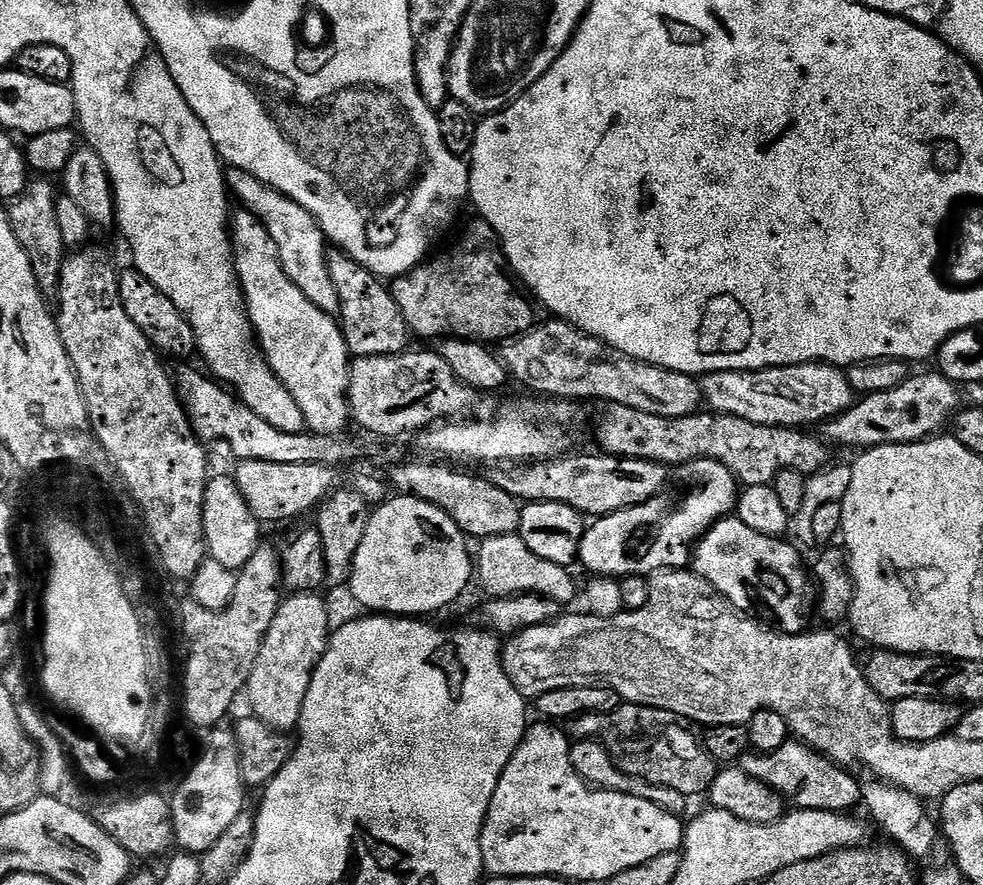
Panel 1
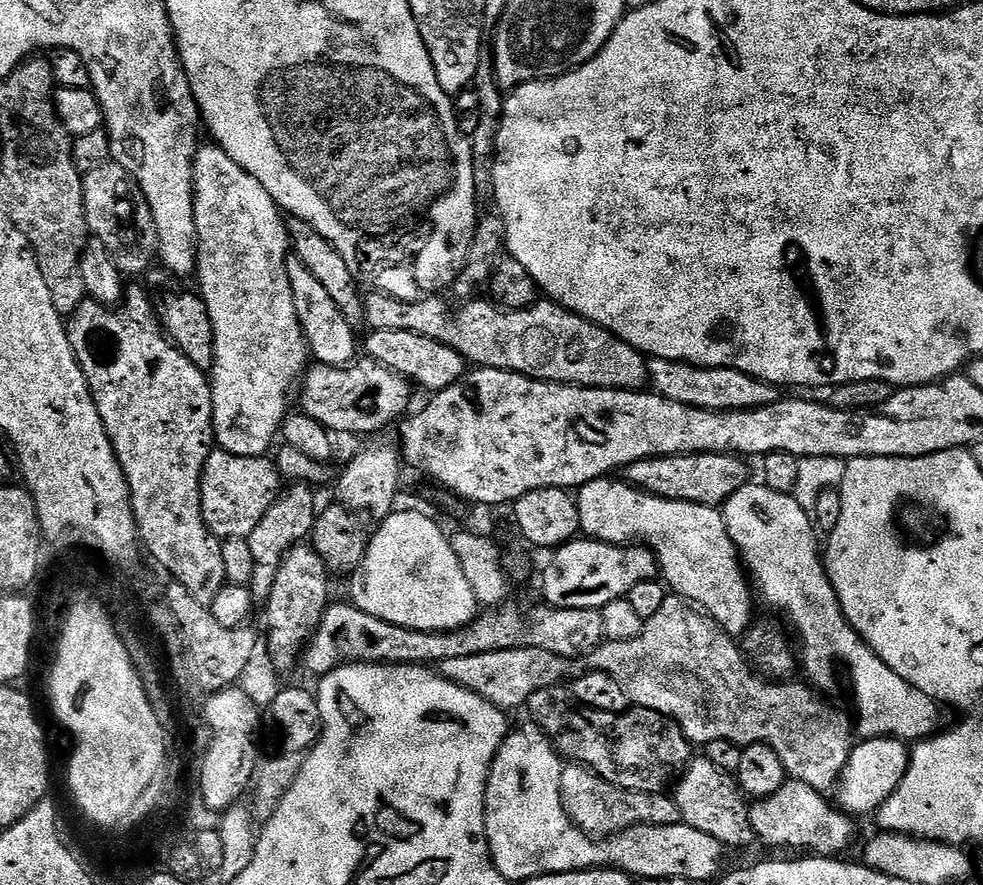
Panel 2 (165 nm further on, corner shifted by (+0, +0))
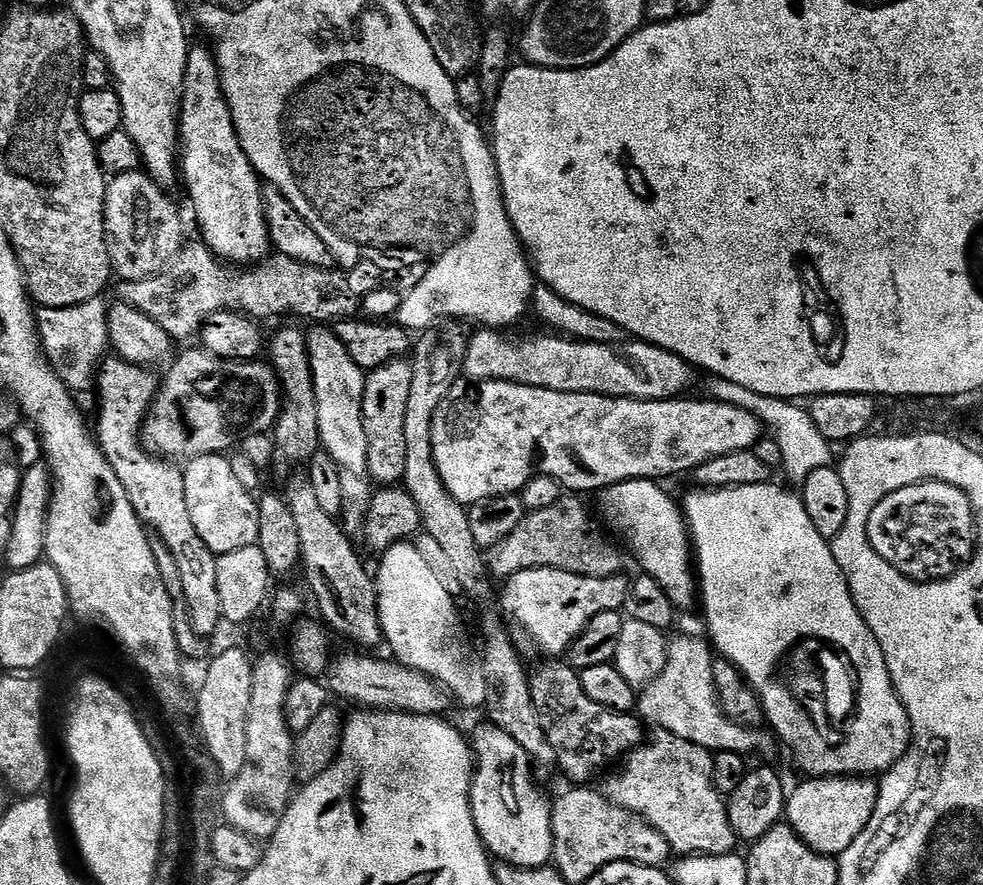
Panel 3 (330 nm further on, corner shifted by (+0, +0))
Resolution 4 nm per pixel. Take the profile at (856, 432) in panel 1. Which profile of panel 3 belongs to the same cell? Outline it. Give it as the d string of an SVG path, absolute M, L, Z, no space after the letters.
M481 380L479 382L458 382L446 394L442 406L438 406L434 426L432 427L432 445L434 446L434 458L438 466L438 474L454 494L457 502L465 506L471 506L483 500L493 500L499 496L511 496L519 493L532 481L533 476L549 476L559 482L569 493L584 494L580 492L599 493L600 489L608 488L612 484L621 484L627 480L654 480L659 481L660 476L676 476L679 472L691 473L701 464L710 462L714 458L722 458L726 454L734 454L738 450L752 450L762 439L762 425L760 419L750 410L742 410L736 406L714 400L688 400L689 398L677 398L674 400L627 400L626 398L610 398L598 394L566 394L558 390L542 390L525 384L514 382L502 382L501 380Z

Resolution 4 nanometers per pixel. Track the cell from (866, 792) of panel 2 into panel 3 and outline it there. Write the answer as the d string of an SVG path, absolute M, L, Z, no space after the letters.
M821 776L819 778L808 778L803 781L796 789L791 789L790 795L786 800L786 822L816 852L824 856L833 858L839 857L841 852L848 849L866 830L870 818L874 814L874 806L878 806L878 794L880 793L879 783L875 779L863 776Z

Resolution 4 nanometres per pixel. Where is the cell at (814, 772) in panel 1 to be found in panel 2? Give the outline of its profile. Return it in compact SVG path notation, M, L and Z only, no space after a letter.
M791 778L785 779L783 786L765 800L755 801L749 807L748 817L759 843L768 848L793 848L796 854L836 858L844 854L856 836L857 821L853 817L841 812L825 793Z

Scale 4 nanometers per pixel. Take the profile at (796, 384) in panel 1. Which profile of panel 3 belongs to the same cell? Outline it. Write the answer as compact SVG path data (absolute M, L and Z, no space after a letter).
M476 330L471 333L463 375L469 381L501 380L534 386L542 390L558 390L566 394L598 394L610 398L626 398L627 400L674 400L685 395L684 392L698 377L697 369L678 358L672 352L662 350L643 340L629 339L629 344L592 344L588 340L574 340L560 334L544 334L548 336L532 336L529 340L506 340L496 330Z

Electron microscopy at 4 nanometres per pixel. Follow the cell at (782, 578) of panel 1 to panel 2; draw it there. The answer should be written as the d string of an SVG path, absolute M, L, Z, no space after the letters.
M601 478L583 484L575 493L581 533L589 540L600 540L604 544L647 545L656 556L663 583L675 595L703 609L727 636L743 636L753 623L754 588L736 544L726 530L723 511L705 504L651 496L627 482L612 482Z

